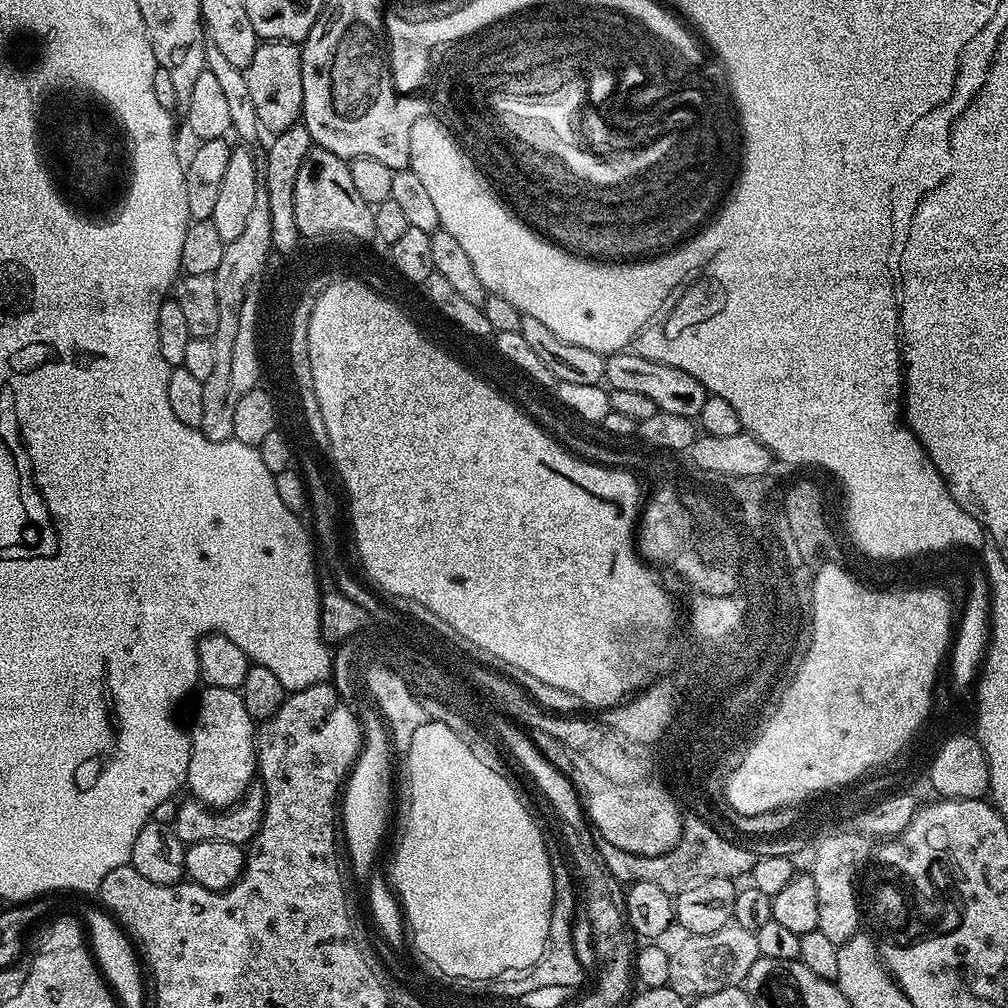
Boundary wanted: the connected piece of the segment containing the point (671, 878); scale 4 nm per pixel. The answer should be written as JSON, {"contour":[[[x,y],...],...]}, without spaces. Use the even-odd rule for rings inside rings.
{"contour":[[[700,814],[687,817],[686,827],[680,833],[680,840],[666,854],[648,856],[648,864],[652,864],[652,876],[648,872],[632,872],[632,876],[624,876],[621,885],[631,886],[638,882],[651,882],[654,886],[659,886],[665,890],[665,884],[672,884],[676,888],[673,897],[681,896],[686,890],[690,890],[696,884],[701,884],[707,880],[729,877],[747,877],[756,864],[758,857],[750,850],[738,846],[735,839],[729,838],[725,833],[714,830],[708,825],[707,819]],[[668,864],[668,868],[664,868]]]}

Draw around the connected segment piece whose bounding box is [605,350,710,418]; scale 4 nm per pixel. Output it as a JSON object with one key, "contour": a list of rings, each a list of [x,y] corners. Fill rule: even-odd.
{"contour":[[[631,350],[609,355],[605,359],[605,379],[612,388],[646,394],[646,398],[653,399],[659,411],[689,418],[699,417],[703,404],[710,395],[702,382],[698,382],[698,378],[694,378],[686,370],[678,370],[674,366],[650,358],[642,358]]]}

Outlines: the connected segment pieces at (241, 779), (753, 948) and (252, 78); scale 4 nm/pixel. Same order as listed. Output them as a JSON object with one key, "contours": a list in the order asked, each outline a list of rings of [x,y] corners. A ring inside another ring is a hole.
{"contours":[[[[205,687],[203,691],[200,705],[196,708],[196,721],[192,728],[190,724],[192,749],[186,788],[192,791],[189,793],[201,805],[212,810],[224,810],[235,805],[247,793],[257,775],[258,728],[246,710],[243,695],[237,689]]],[[[735,922],[727,924],[714,934],[688,934],[685,940],[670,952],[670,978],[667,987],[673,988],[679,996],[699,998],[709,996],[718,990],[743,985],[750,974],[750,966],[758,962],[758,938],[755,932],[738,926]]],[[[269,40],[257,43],[254,59],[246,69],[250,98],[254,102],[254,114],[258,114],[261,129],[275,134],[285,132],[290,125],[301,119],[304,110],[302,90],[301,45],[287,40]]]]}

